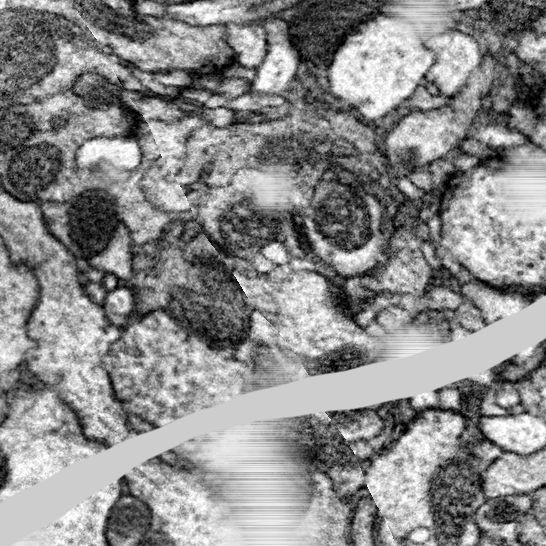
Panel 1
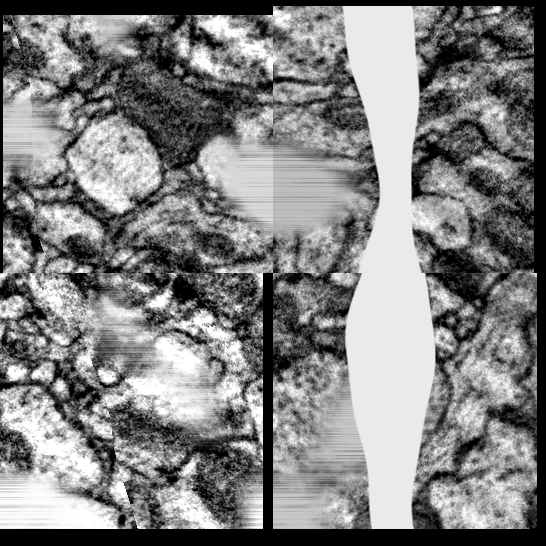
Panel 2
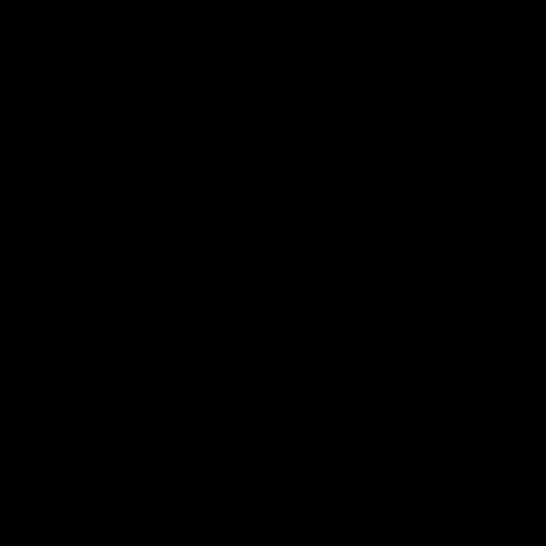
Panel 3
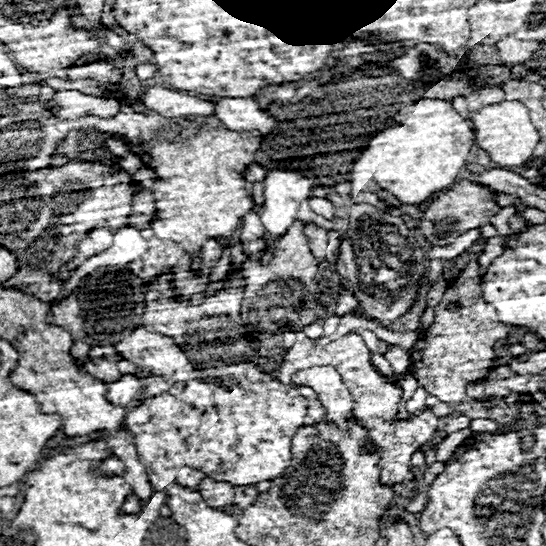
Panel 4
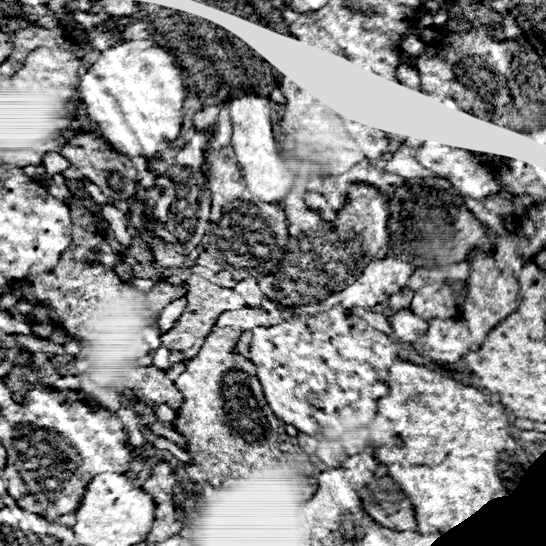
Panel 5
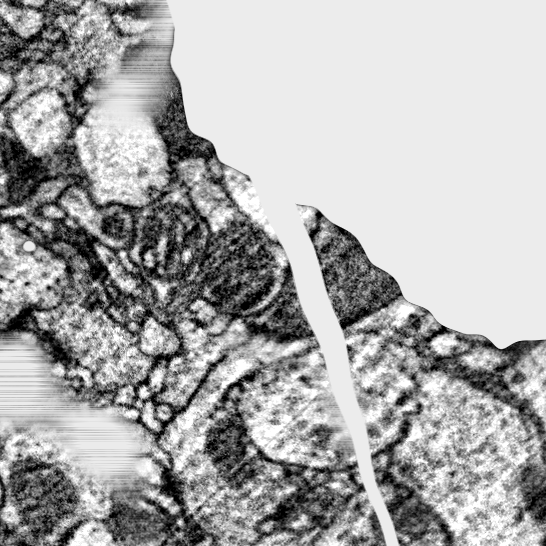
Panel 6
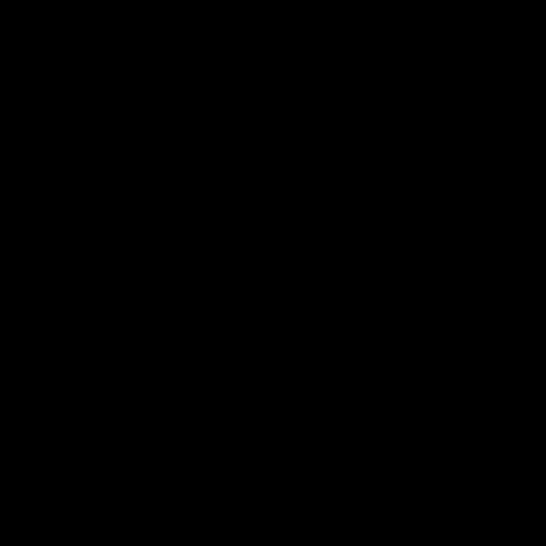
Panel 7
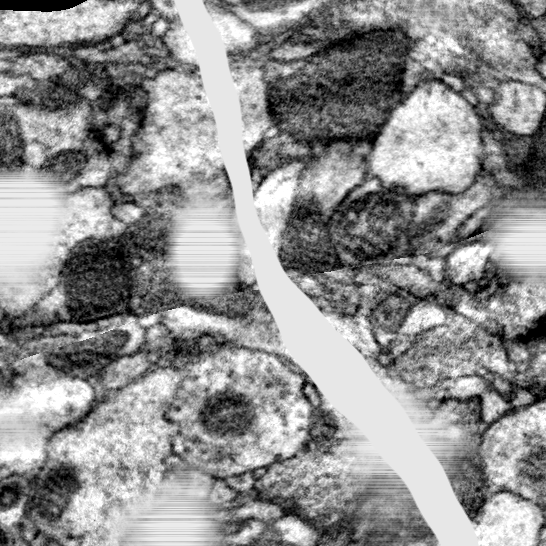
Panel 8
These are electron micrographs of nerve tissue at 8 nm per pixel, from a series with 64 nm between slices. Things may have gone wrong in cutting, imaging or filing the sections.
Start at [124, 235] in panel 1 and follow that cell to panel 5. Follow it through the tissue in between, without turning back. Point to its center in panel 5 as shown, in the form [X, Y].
[248, 464]

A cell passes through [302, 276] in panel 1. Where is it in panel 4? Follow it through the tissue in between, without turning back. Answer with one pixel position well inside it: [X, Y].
[375, 404]

